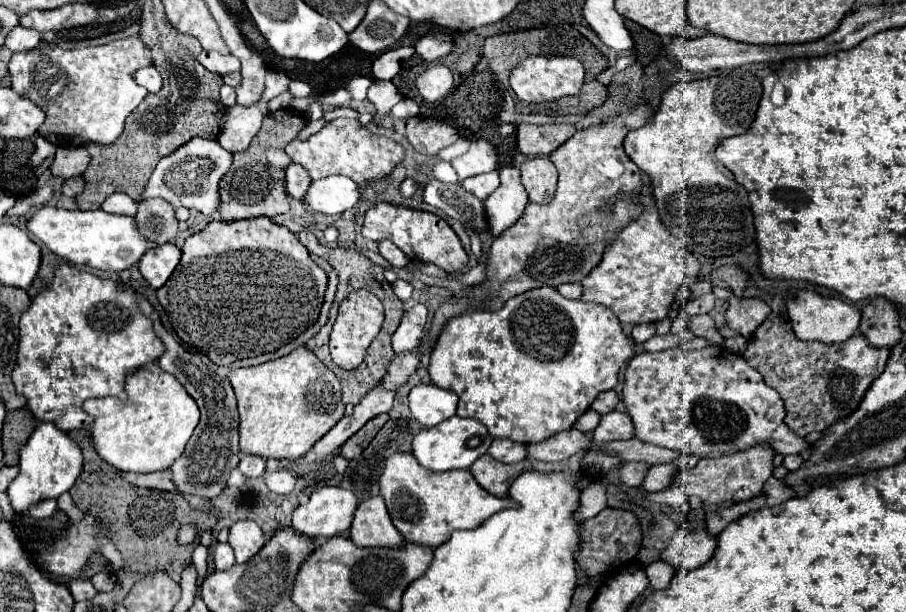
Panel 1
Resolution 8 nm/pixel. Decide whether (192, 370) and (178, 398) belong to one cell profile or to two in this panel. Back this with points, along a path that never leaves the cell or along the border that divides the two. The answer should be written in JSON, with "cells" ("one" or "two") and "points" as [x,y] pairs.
{"cells":"two","points":[[157,361],[163,371],[173,374],[178,379],[178,382],[196,401],[200,409],[201,418],[192,436]]}

